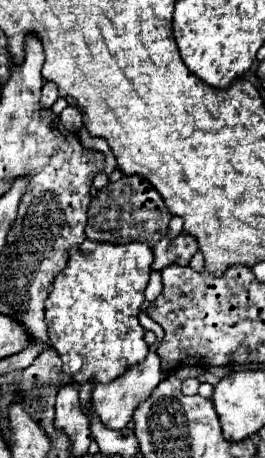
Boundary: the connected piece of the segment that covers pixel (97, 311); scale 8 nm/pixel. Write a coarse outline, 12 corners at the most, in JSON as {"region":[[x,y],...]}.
{"region":[[84,240],[46,300],[76,384],[148,354],[148,244]]}

